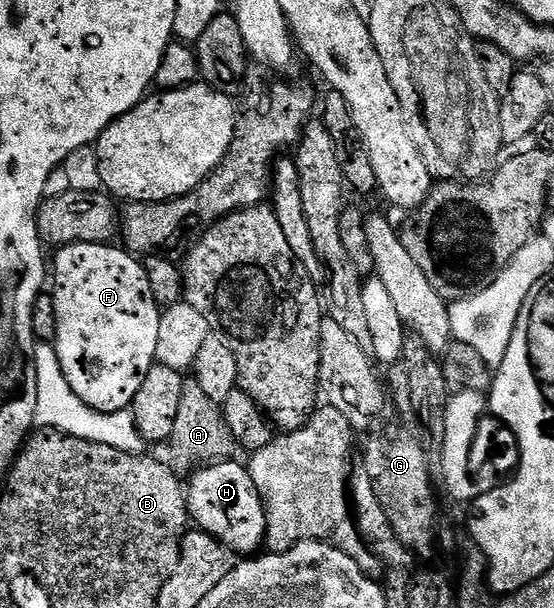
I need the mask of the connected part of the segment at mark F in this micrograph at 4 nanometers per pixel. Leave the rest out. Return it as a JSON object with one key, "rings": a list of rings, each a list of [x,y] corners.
{"rings":[[[65,244],[59,249],[56,261],[51,261],[50,276],[56,279],[52,301],[56,307],[56,339],[54,347],[62,374],[70,382],[70,390],[99,412],[123,412],[138,394],[146,374],[156,363],[158,322],[161,308],[150,294],[144,265],[123,247],[106,244]]]}

